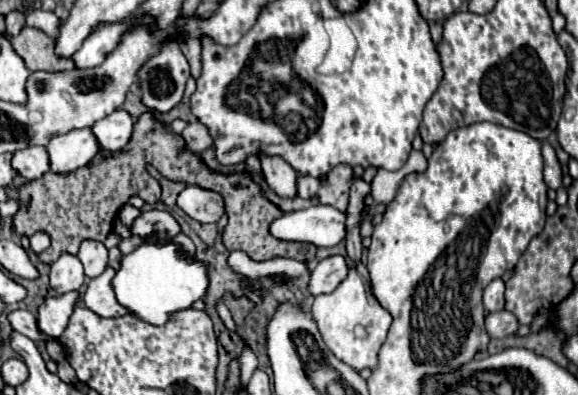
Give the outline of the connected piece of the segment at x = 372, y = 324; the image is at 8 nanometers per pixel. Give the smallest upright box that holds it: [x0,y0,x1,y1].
[313,263,393,369]

